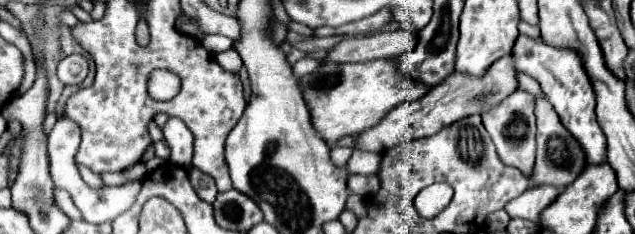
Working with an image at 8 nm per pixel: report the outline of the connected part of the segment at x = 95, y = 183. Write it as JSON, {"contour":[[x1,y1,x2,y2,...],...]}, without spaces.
{"contour":[[78,165,78,169,80,169,82,179,84,179,92,189,102,189,102,187,104,187,104,181,102,181,98,175,94,175,90,169,86,169,86,167,82,167,82,165]]}

